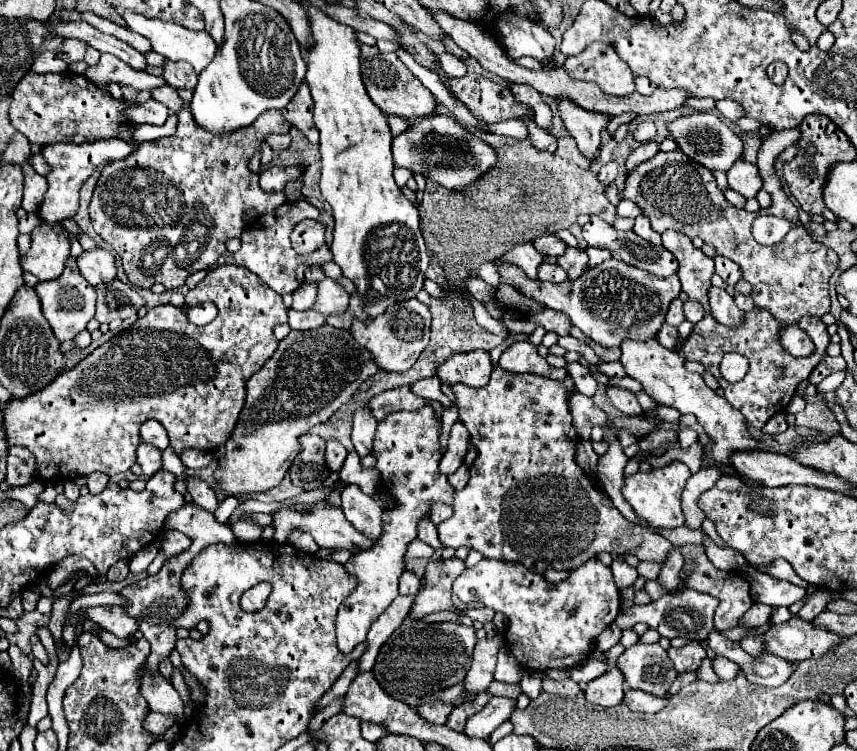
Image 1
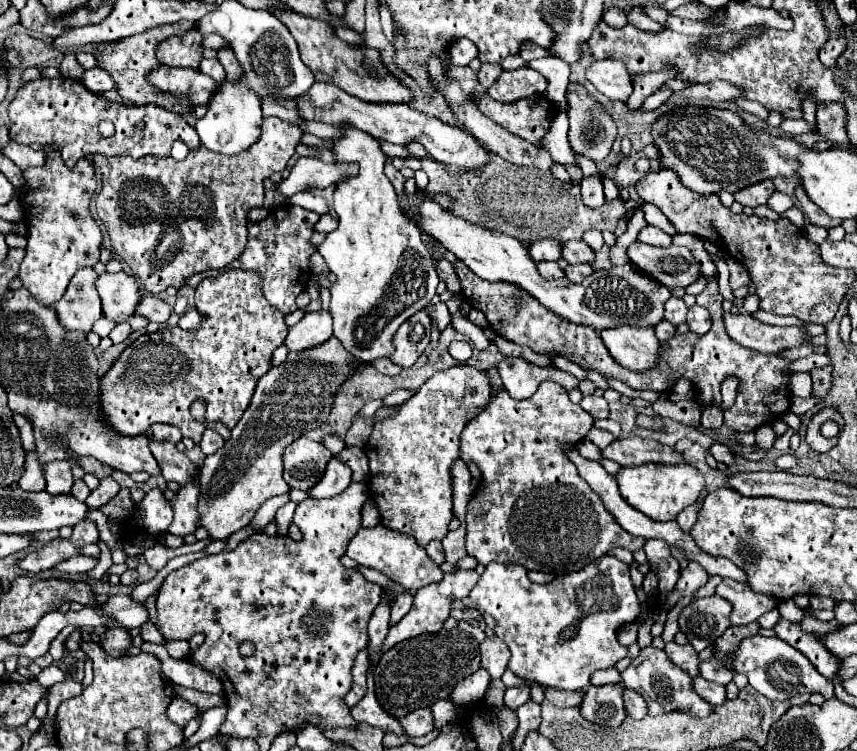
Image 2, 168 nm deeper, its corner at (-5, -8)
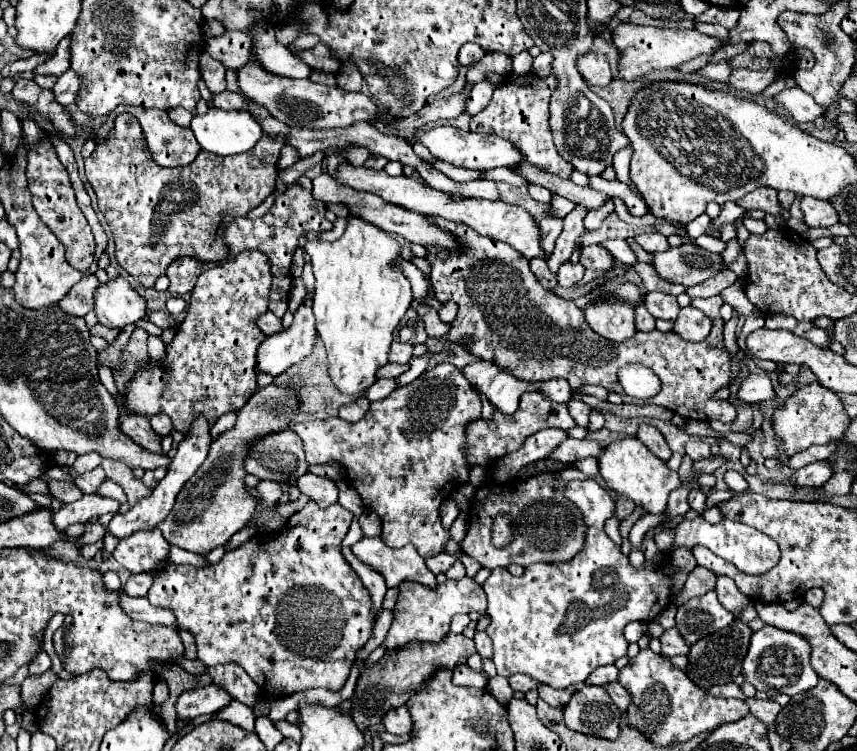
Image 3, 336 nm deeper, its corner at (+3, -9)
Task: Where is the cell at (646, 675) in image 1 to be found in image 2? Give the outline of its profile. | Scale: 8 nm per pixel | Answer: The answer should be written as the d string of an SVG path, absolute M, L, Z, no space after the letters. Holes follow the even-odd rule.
M656 647L642 649L640 655L636 659L632 659L632 663L622 671L622 683L624 683L624 687L638 691L646 699L650 715L662 715L666 711L686 709L686 711L692 711L692 715L700 717L700 715L708 715L708 711L712 711L712 705L706 703L704 699L700 699L692 691L692 677L688 677L688 673L680 671L668 659L664 649L656 649Z

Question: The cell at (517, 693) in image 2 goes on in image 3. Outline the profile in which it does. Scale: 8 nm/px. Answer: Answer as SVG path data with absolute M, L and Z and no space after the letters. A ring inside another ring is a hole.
M514 674L508 678L510 680L510 686L512 690L518 690L518 692L526 692L526 690L534 690L540 686L538 680L534 680L532 676L526 676L526 674Z

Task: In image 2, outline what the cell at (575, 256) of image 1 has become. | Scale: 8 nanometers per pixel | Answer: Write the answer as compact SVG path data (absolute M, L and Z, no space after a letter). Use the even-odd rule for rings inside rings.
M580 263L580 265L568 265L566 269L564 269L564 273L566 273L566 279L568 281L572 281L572 283L582 283L588 275L592 275L592 265L590 263Z

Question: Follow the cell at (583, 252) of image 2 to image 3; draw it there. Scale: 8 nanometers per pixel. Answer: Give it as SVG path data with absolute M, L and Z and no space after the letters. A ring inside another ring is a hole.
M584 246L582 248L582 256L580 256L580 264L584 268L604 272L604 270L612 268L614 256L604 246Z

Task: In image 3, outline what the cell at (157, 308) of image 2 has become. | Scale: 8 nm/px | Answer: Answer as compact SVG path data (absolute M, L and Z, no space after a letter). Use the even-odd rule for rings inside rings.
M152 312L152 314L148 316L148 320L150 320L152 324L156 324L156 326L160 326L162 330L166 330L166 328L178 330L178 328L180 328L180 322L178 322L172 314L168 314L168 312Z

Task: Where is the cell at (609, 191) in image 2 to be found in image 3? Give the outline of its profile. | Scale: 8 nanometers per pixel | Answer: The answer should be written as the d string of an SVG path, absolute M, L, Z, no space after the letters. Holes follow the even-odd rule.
M612 200L606 201L604 206L598 208L596 211L589 211L584 219L584 226L586 230L596 230L600 228L603 221L614 210Z

